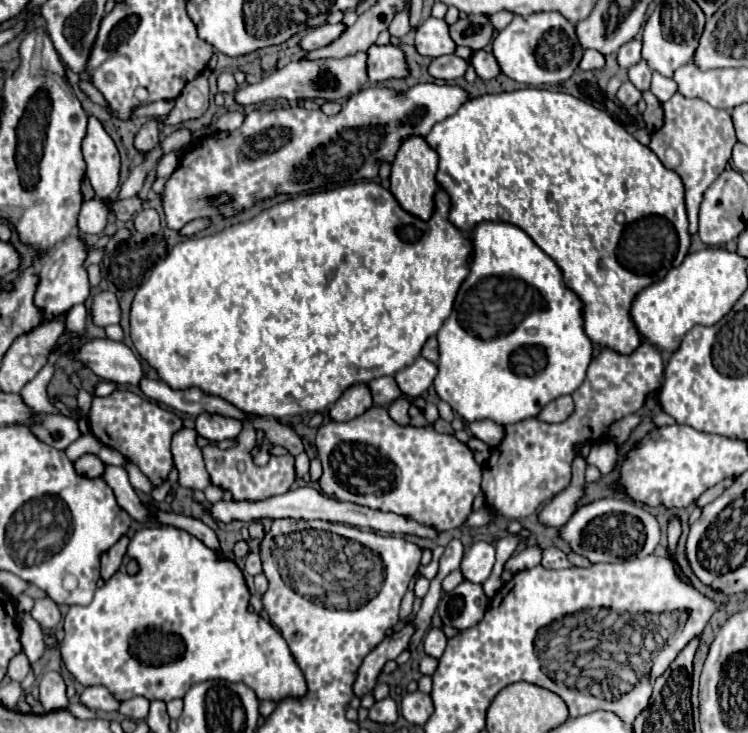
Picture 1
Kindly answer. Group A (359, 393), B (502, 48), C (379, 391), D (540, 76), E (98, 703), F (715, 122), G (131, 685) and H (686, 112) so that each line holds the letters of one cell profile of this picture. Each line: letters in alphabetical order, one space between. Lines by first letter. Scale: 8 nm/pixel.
A
B D
C
E
F H
G

